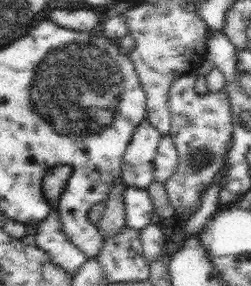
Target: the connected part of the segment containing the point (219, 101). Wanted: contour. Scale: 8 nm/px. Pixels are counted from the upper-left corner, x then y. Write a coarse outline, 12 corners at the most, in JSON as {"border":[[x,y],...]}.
{"border":[[193,72],[170,87],[178,164],[165,182],[190,216],[227,163],[233,112],[222,91],[200,95]]}

